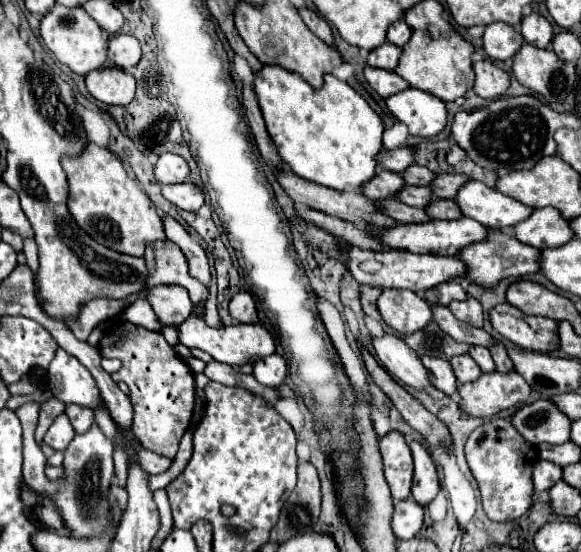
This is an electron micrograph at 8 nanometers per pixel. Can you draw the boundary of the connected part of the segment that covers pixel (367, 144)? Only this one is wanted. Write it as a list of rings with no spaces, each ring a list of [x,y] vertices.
[[[264,64],[262,70],[254,74],[254,94],[266,124],[270,138],[274,140],[278,154],[282,160],[292,168],[292,172],[304,180],[334,188],[334,190],[356,190],[372,174],[376,174],[376,156],[382,148],[382,120],[380,116],[368,106],[368,102],[346,82],[334,78],[332,74],[324,74],[322,88],[312,88],[300,76],[284,70],[282,66],[268,66]]]

